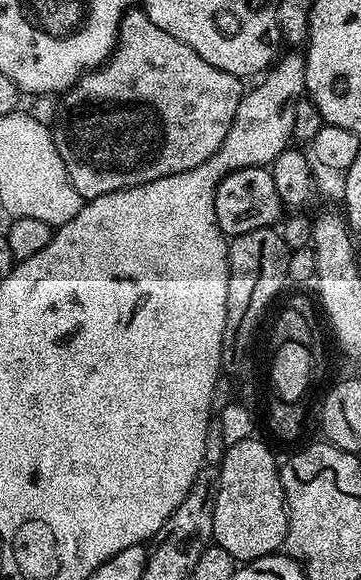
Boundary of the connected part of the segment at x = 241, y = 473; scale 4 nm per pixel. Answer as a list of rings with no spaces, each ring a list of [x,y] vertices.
[[[258,436],[241,439],[241,443],[233,443],[222,450],[223,462],[218,462],[219,486],[215,488],[215,506],[213,507],[214,544],[225,547],[236,562],[246,563],[262,557],[278,554],[284,548],[287,539],[287,500],[283,484],[279,478],[280,462],[275,462],[271,449]]]

